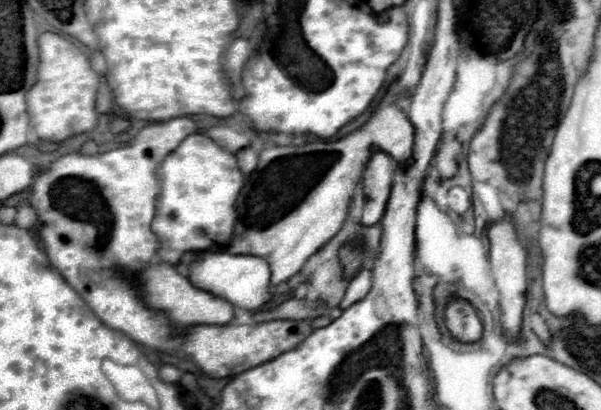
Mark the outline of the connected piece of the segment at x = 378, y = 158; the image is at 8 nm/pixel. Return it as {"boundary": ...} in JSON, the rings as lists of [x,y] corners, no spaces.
{"boundary":[[[372,149],[372,155],[364,169],[364,193],[366,193],[366,205],[362,215],[364,225],[372,225],[382,219],[386,201],[390,197],[392,173],[394,169],[390,155],[380,149]]]}

